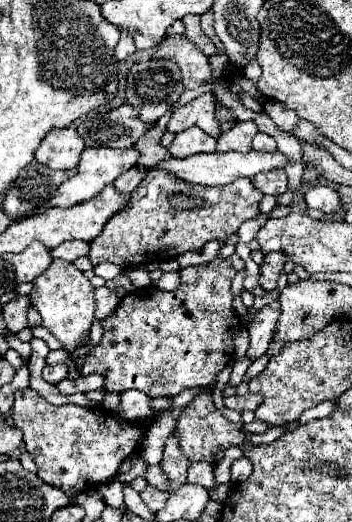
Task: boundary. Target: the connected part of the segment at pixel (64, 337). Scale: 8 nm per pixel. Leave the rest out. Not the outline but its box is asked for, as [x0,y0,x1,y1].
[30,259,94,351]

